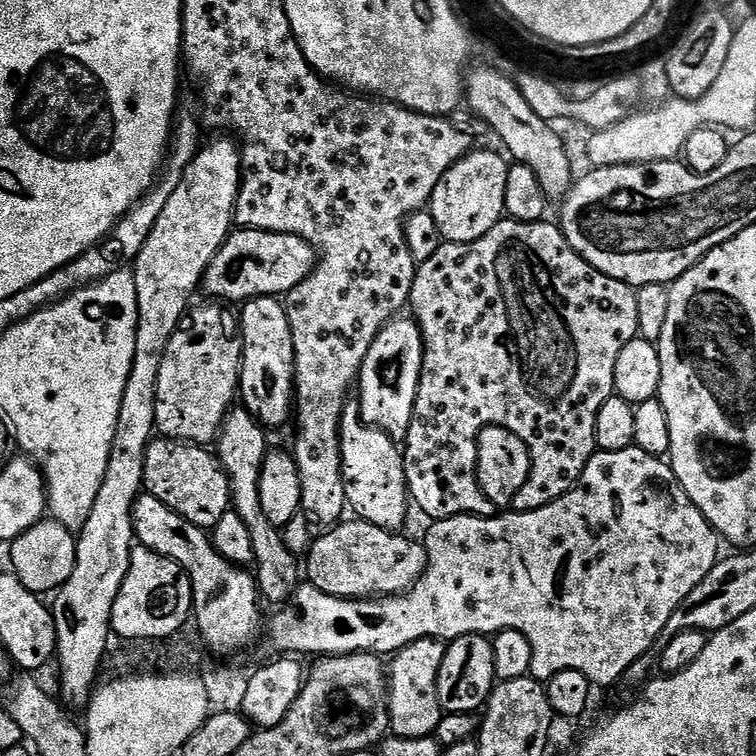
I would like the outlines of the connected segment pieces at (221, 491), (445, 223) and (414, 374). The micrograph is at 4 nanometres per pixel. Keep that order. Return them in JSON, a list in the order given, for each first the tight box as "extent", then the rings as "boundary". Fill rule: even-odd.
[{"extent":[143,439,232,530],"boundary":[[[153,439],[146,450],[146,470],[143,491],[158,498],[170,510],[182,514],[186,522],[205,530],[222,522],[222,514],[232,508],[232,491],[228,475],[220,465],[220,457],[203,444],[189,444],[183,440]]]},{"extent":[430,151,510,244],"boundary":[[[469,151],[438,182],[430,201],[430,211],[440,231],[441,241],[465,244],[482,238],[499,220],[505,219],[506,174],[510,164],[496,152]]]},{"extent":[358,318,424,442],"boundary":[[[397,318],[389,322],[381,332],[374,338],[374,342],[370,346],[370,350],[366,354],[366,358],[362,362],[362,370],[358,377],[358,392],[360,388],[360,397],[358,397],[358,403],[360,405],[360,416],[368,424],[372,424],[375,428],[380,428],[387,434],[389,438],[397,442],[402,442],[408,437],[408,431],[410,430],[410,422],[414,418],[414,402],[418,398],[418,382],[420,381],[420,375],[422,374],[422,358],[424,357],[424,339],[420,333],[420,325],[416,323],[415,319]]]}]

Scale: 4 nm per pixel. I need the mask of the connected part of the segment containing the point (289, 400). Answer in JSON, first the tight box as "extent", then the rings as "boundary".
{"extent":[238,296,296,430],"boundary":[[[275,296],[252,299],[242,309],[244,312],[241,311],[239,317],[244,358],[240,362],[238,396],[243,407],[261,426],[268,430],[280,428],[294,416],[296,355],[288,313],[285,305]]]}

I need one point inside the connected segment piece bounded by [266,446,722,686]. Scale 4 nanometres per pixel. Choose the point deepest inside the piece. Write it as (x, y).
(591, 579)

